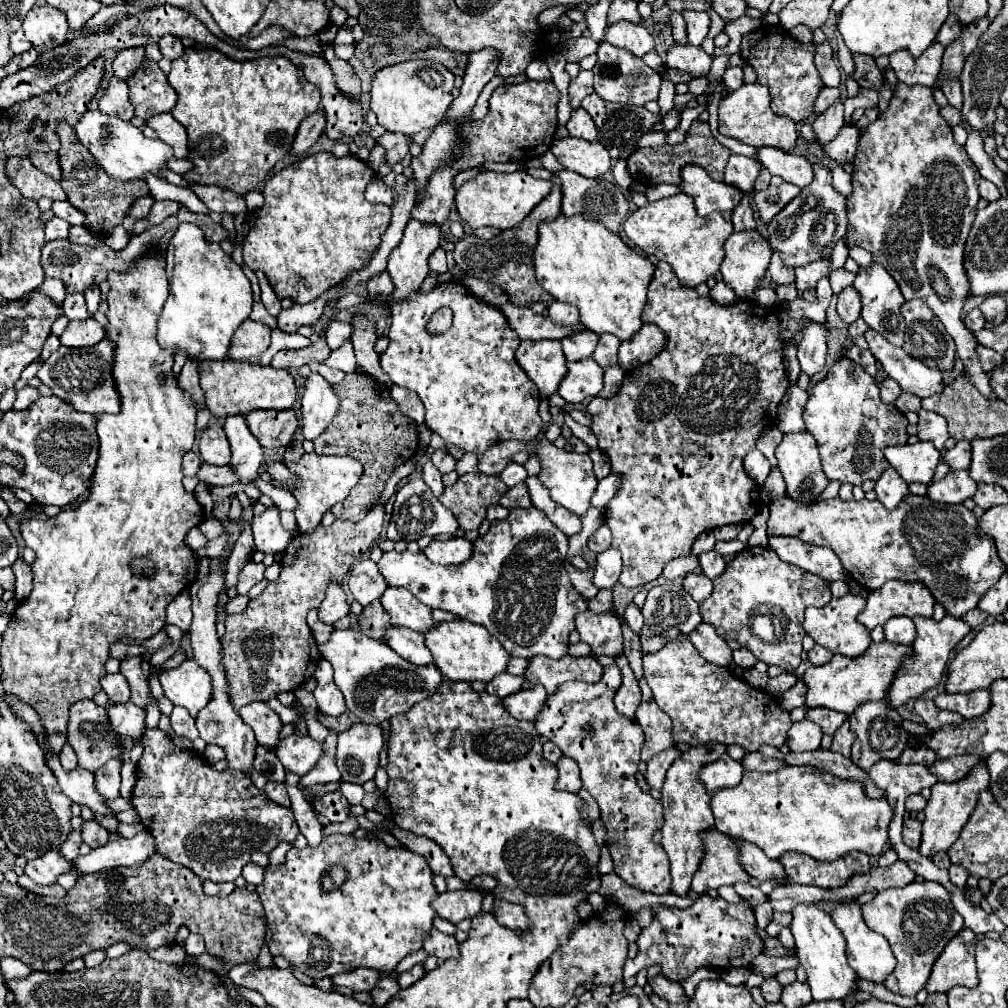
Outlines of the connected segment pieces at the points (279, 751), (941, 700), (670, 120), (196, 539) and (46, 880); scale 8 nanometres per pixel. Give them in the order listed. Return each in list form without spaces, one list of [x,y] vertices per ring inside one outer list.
[[[292,734],[276,746],[276,756],[286,770],[292,770],[298,776],[304,776],[314,768],[318,758],[322,756],[322,744],[314,742],[310,736]]]
[[[976,690],[968,694],[942,692],[934,698],[934,704],[938,708],[958,712],[964,718],[976,718],[976,716],[982,716],[990,708],[990,692],[988,690]]]
[[[672,108],[664,118],[658,118],[662,124],[664,124],[664,130],[674,130],[680,122],[680,110],[678,108]]]
[[[192,528],[192,530],[188,532],[188,536],[184,538],[184,542],[188,542],[190,548],[194,548],[194,552],[196,552],[196,550],[200,550],[208,540],[204,538],[204,534],[202,534],[198,528]]]
[[[46,852],[36,860],[28,860],[24,874],[38,884],[54,884],[60,874],[72,870],[72,864],[60,856],[60,852]]]

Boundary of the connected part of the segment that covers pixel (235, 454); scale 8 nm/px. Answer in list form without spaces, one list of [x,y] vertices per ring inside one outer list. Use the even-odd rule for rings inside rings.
[[[228,416],[226,424],[224,424],[224,432],[226,432],[226,438],[230,442],[230,450],[232,450],[230,468],[238,476],[238,482],[240,484],[254,484],[264,494],[274,496],[276,490],[268,482],[258,478],[260,476],[258,470],[264,464],[264,448],[250,434],[244,416]]]

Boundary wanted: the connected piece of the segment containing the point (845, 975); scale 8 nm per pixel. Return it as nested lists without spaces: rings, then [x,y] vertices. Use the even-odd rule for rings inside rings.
[[[798,904],[792,916],[794,918],[790,930],[796,940],[796,956],[806,970],[808,984],[812,988],[812,998],[844,1002],[850,994],[858,990],[858,986],[856,986],[856,972],[852,972],[852,968],[846,962],[844,952],[846,944],[842,932],[832,922],[832,916],[826,914],[822,908],[818,908],[816,904]]]

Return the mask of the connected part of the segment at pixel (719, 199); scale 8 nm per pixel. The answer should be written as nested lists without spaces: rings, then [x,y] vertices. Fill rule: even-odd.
[[[686,164],[682,168],[682,182],[678,188],[694,198],[694,206],[700,216],[732,210],[742,198],[740,190],[724,182],[714,182],[706,170],[696,164]]]

